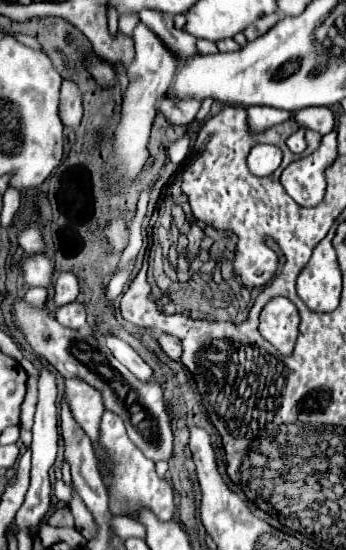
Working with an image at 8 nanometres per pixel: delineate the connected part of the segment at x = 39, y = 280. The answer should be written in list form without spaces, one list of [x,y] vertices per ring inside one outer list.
[[[36,254],[32,258],[22,260],[22,276],[28,286],[48,286],[56,272],[56,264],[52,258],[44,254]]]

